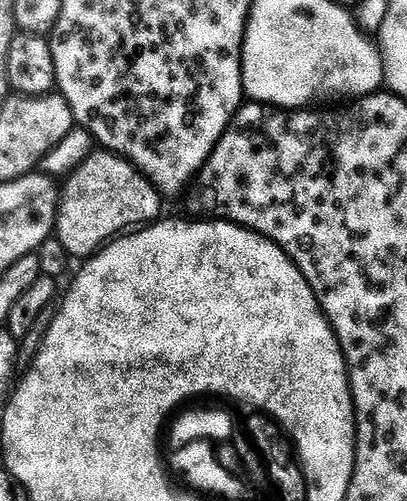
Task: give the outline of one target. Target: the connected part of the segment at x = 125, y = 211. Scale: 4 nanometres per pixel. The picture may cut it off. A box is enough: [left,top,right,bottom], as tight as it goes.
[54,151,162,258]

